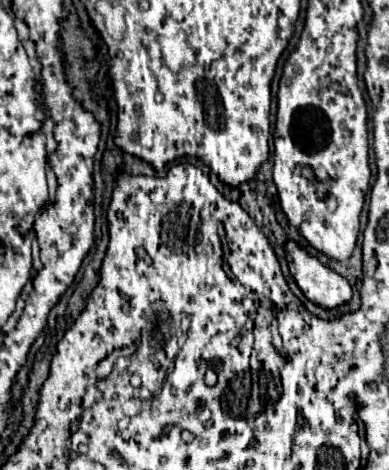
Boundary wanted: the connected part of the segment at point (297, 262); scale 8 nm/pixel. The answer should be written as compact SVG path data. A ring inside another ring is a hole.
M286 240L284 250L290 274L308 300L322 308L336 308L352 298L348 280L330 270L316 256L310 256L302 246Z

